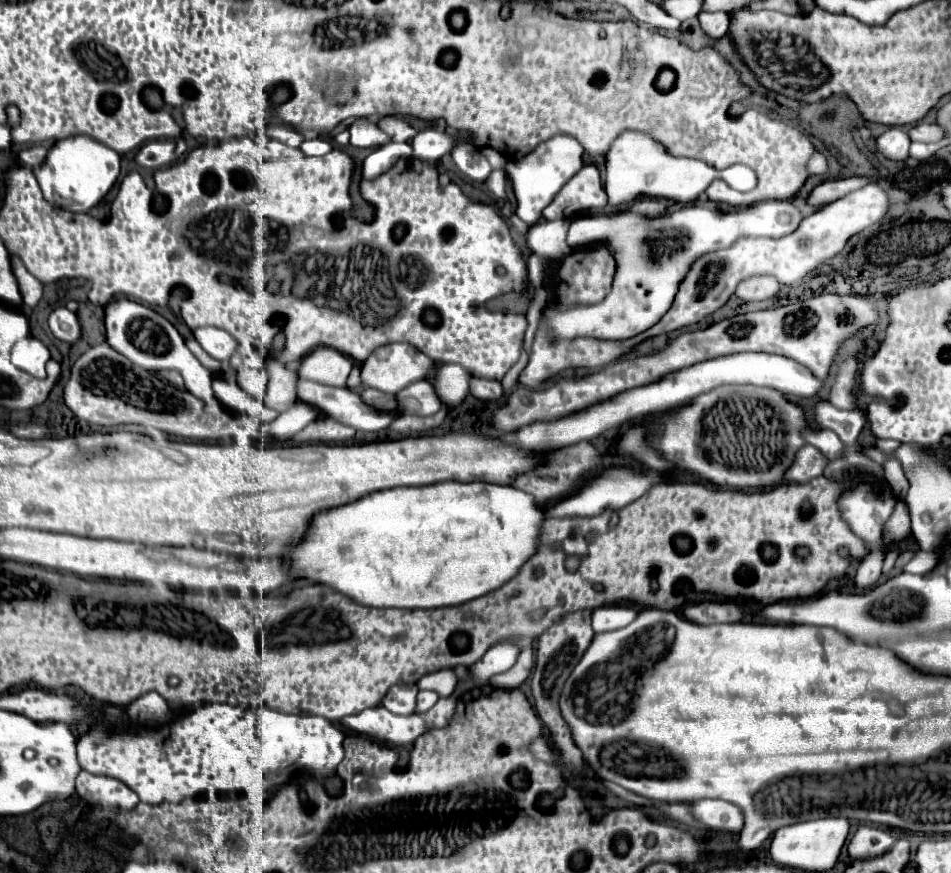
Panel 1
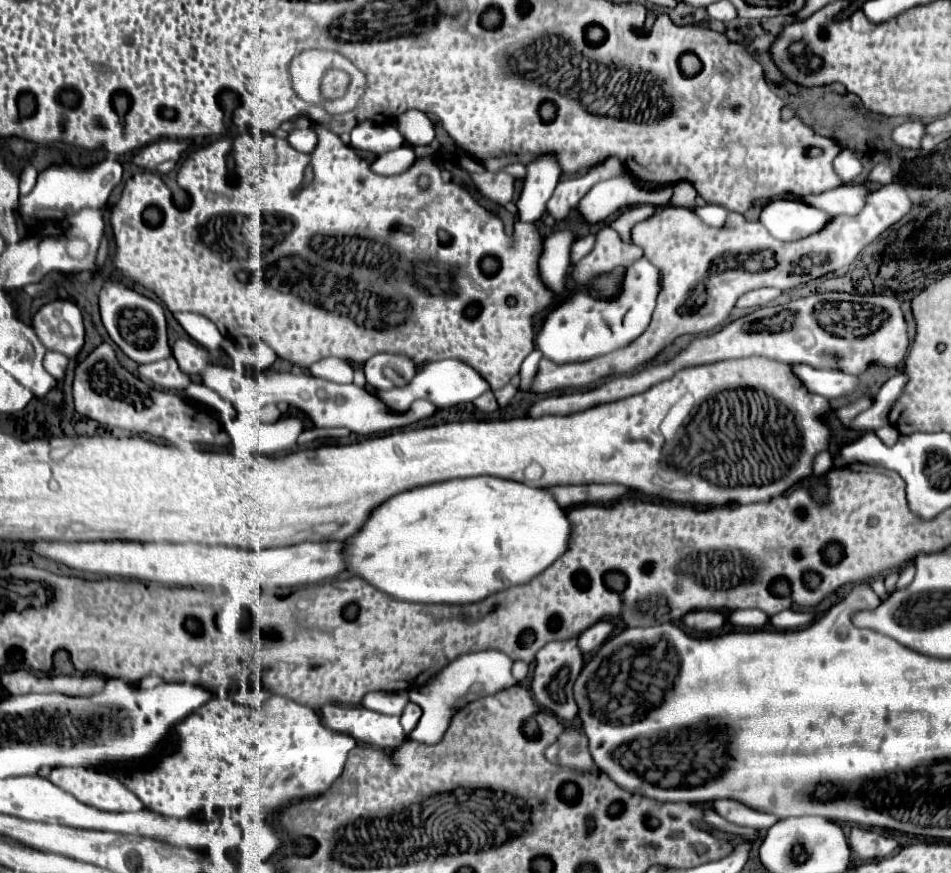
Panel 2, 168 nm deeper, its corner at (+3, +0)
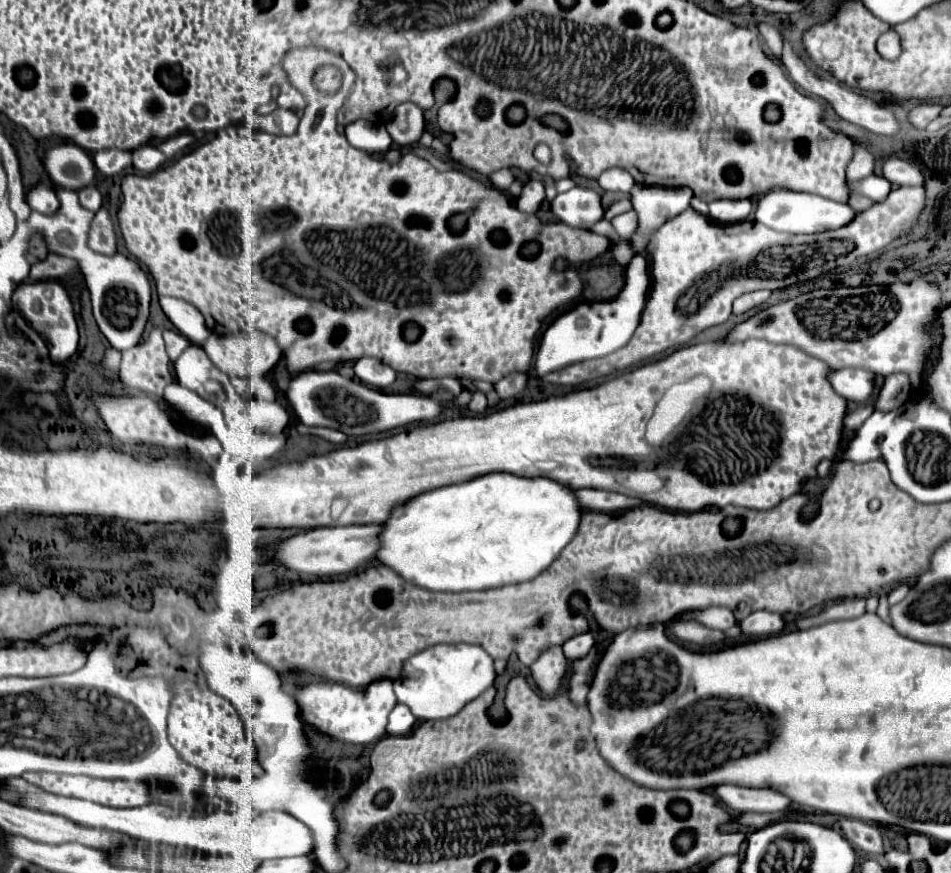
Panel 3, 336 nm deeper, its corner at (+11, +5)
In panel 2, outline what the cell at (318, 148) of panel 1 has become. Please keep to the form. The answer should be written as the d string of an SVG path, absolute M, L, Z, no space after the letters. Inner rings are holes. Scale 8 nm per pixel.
M311 127L307 129L291 129L289 135L287 135L287 141L293 149L297 151L303 151L303 153L311 153L317 145L317 137L315 137L315 131Z

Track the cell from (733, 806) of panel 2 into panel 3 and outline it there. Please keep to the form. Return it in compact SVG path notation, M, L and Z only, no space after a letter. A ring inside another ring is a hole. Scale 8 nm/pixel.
M717 786L717 798L733 812L757 812L757 814L773 814L783 812L789 806L789 798L771 790L771 788L743 788L743 786Z

